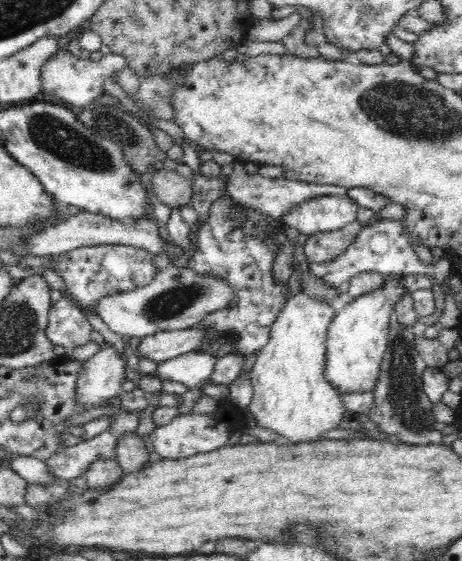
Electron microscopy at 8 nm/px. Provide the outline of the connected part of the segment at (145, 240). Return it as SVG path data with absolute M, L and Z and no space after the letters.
M81 211L70 216L67 220L45 227L43 230L33 233L25 242L24 248L31 256L53 256L69 252L74 248L82 246L97 246L97 244L124 244L125 246L134 246L135 248L144 248L147 252L161 254L166 252L168 258L173 260L185 252L185 247L177 245L173 239L167 243L165 238L159 235L157 229L157 219L137 219L131 221L128 219L113 220L102 214Z

